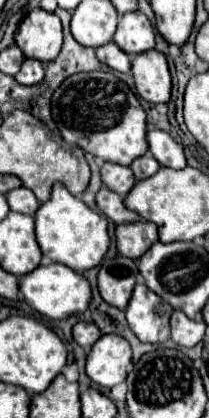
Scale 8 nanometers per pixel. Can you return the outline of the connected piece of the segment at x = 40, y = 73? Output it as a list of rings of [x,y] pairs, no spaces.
[[[24,60],[20,72],[16,74],[16,80],[24,86],[32,86],[44,80],[44,64],[40,60]]]

